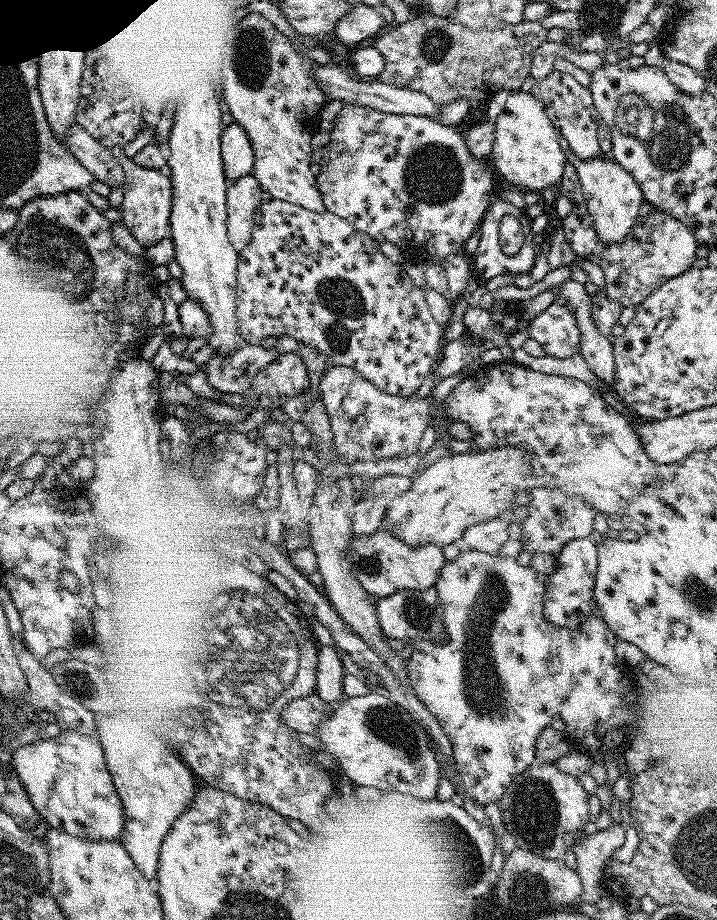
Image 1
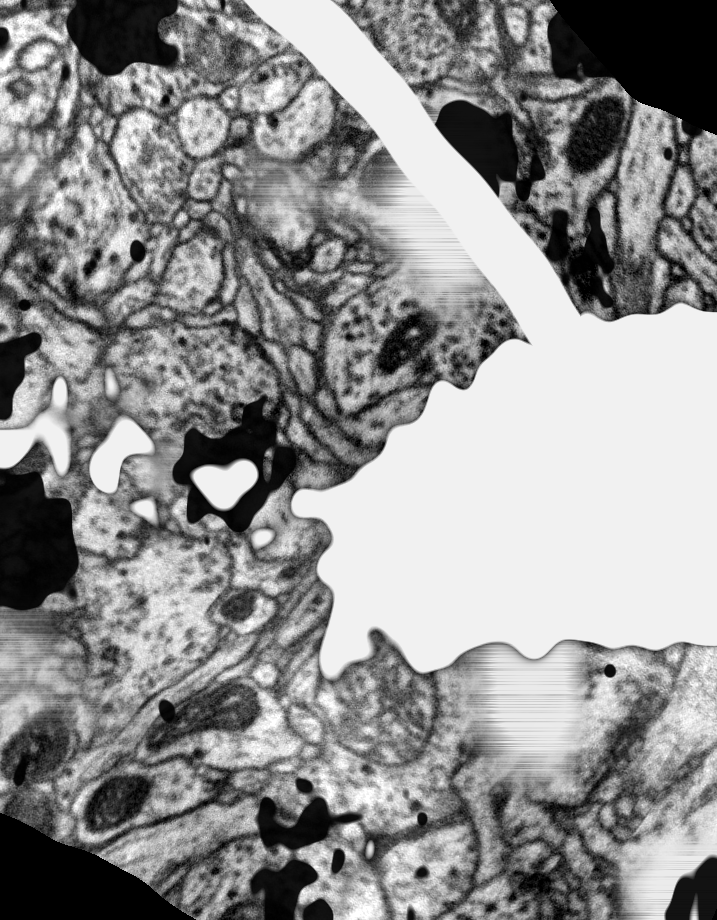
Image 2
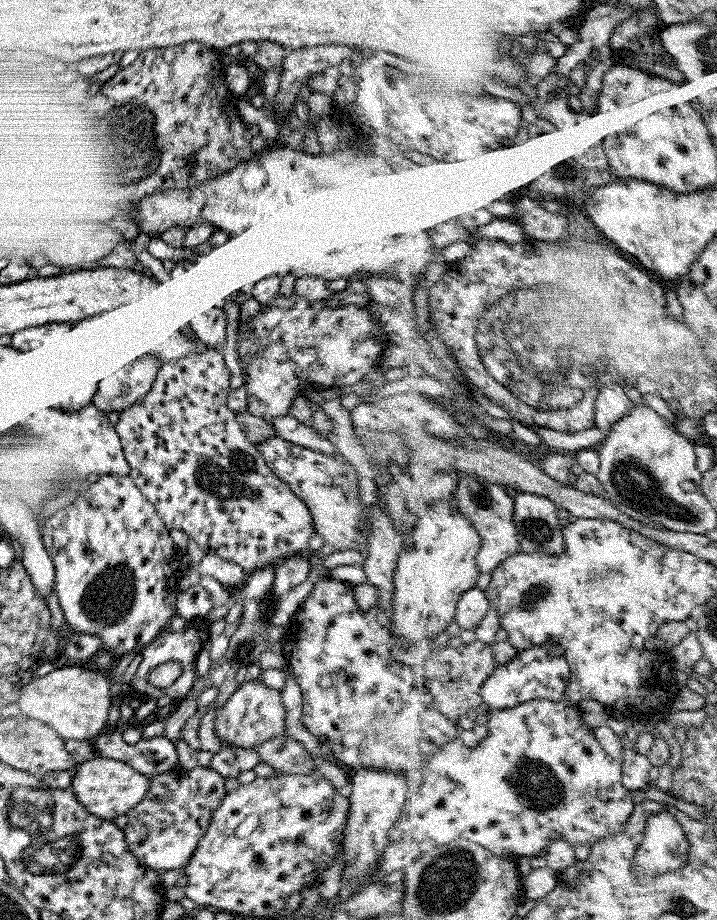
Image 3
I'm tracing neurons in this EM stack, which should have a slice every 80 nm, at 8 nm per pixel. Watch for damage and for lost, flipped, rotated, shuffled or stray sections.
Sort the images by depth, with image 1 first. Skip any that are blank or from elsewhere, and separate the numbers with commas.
1, 3, 2

